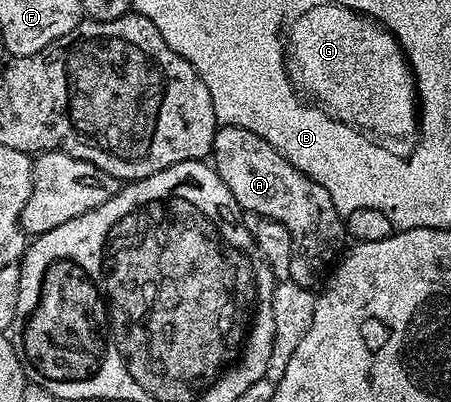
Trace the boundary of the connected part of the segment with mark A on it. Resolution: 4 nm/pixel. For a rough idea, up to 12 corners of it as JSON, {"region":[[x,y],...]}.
{"region":[[251,130],[211,163],[242,213],[291,234],[289,279],[320,285],[346,239],[319,182]]}

